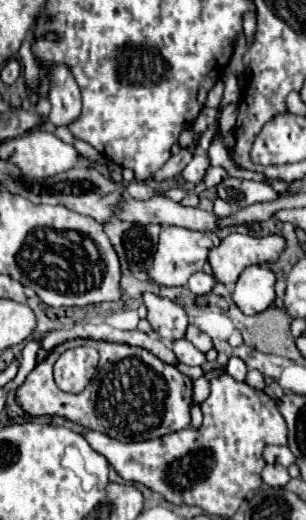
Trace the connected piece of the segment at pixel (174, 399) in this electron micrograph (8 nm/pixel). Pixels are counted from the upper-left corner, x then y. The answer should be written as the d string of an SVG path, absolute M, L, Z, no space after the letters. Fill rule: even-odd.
M70 340L54 348L48 358L28 374L26 382L18 388L16 400L22 408L32 416L64 416L72 422L78 422L90 430L104 432L122 442L138 442L158 438L182 428L190 426L190 404L192 404L192 382L186 378L186 400L184 400L184 374L178 368L162 362L154 354L112 342L96 342L96 340ZM76 346L94 346L100 352L100 370L98 382L92 388L86 388L84 394L66 394L62 392L52 374L52 366L56 358Z

